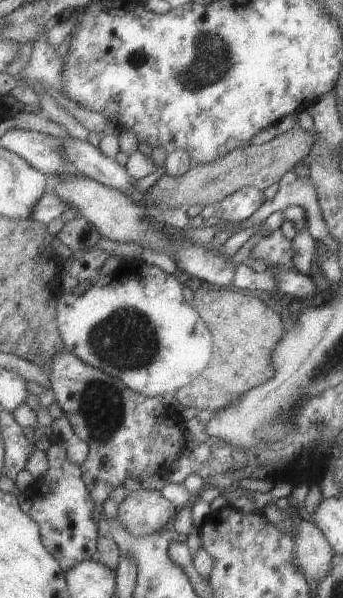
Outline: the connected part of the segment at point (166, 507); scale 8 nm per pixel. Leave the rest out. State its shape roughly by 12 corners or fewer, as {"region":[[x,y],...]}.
{"region":[[154,489],[130,491],[116,521],[134,537],[170,525],[176,506]]}

